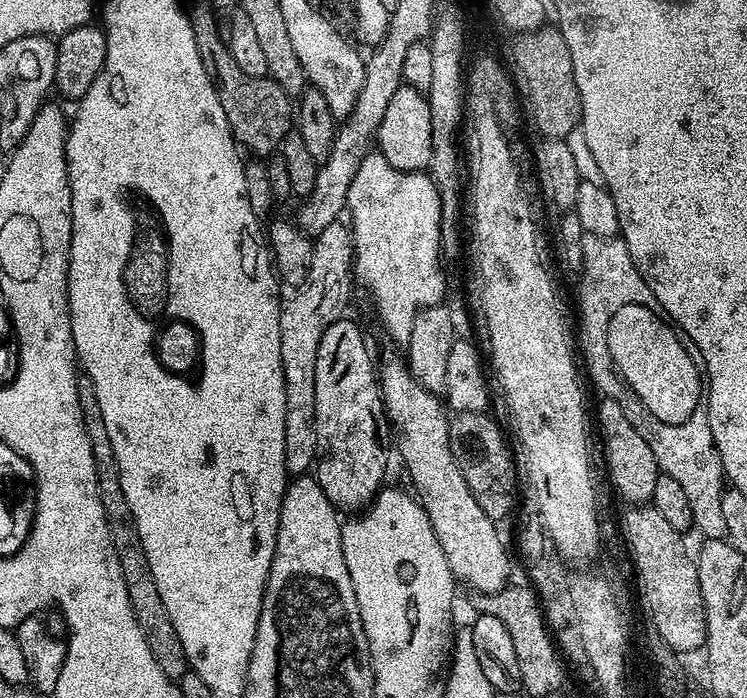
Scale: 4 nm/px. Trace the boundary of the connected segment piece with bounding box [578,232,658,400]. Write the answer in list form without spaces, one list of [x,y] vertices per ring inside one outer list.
[[[584,232],[578,243],[584,259],[584,277],[580,280],[580,332],[584,335],[584,356],[588,359],[588,372],[601,392],[599,395],[613,400],[616,396],[616,380],[610,374],[610,366],[604,362],[608,362],[606,336],[618,318],[616,310],[630,302],[656,304],[658,298],[654,298],[654,290],[650,290],[642,274],[638,274],[638,266],[634,266],[634,258],[630,258],[630,250],[624,245],[623,239]]]

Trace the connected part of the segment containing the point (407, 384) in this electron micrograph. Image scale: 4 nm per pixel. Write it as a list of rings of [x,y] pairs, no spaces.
[[[403,359],[381,363],[378,379],[380,393],[384,395],[384,411],[394,427],[395,447],[396,444],[400,447],[400,456],[412,479],[411,491],[424,507],[426,518],[430,518],[438,546],[442,546],[442,554],[446,554],[453,577],[461,585],[476,588],[477,593],[501,592],[509,587],[512,564],[508,561],[504,540],[496,529],[499,528],[497,521],[490,519],[482,506],[474,502],[470,486],[466,486],[466,478],[462,478],[458,462],[454,462],[454,454],[450,454],[450,412],[445,401],[421,386]]]

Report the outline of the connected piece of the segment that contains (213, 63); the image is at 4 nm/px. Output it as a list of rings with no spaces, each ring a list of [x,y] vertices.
[[[201,43],[198,60],[204,65],[205,72],[214,78],[216,93],[222,102],[222,110],[226,110],[237,145],[244,150],[249,148],[252,154],[260,158],[275,153],[294,124],[294,104],[290,97],[270,78],[242,74],[234,58],[226,50],[222,51],[221,45],[219,48],[216,44]]]

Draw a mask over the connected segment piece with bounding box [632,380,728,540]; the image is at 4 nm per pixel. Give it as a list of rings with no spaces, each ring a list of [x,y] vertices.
[[[696,380],[696,400],[690,414],[680,422],[662,420],[656,412],[650,412],[646,418],[632,423],[646,438],[646,446],[654,450],[656,465],[661,473],[669,475],[683,487],[690,502],[695,531],[709,540],[723,540],[727,537],[726,517],[722,515],[722,494],[726,487],[724,467],[714,442],[714,434],[710,434],[710,418],[708,417],[708,380]]]

